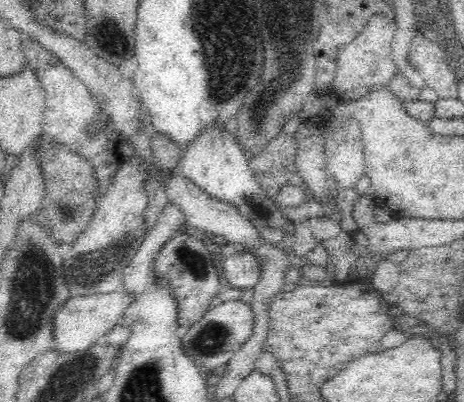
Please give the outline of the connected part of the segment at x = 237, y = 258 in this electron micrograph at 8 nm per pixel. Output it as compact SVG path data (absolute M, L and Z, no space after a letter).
M238 249L235 254L222 257L222 271L228 286L238 290L252 290L261 278L261 261L252 252Z

